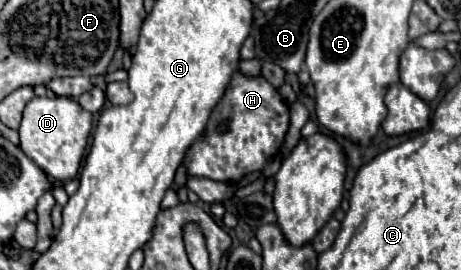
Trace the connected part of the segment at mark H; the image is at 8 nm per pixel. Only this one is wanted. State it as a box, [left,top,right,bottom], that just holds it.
[184,71,290,183]

